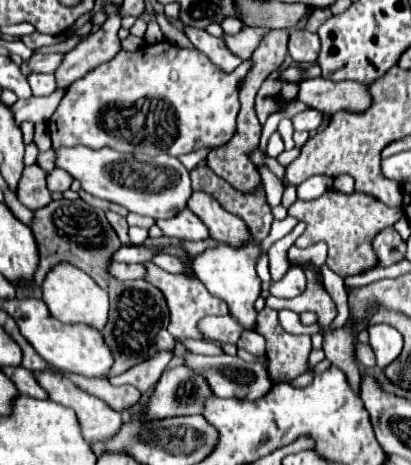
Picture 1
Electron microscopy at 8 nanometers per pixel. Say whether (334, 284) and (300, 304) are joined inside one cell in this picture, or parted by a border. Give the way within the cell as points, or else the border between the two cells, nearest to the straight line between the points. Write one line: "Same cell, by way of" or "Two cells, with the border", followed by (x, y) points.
Two cells, with the border (322, 283), (335, 302), (338, 311), (338, 315), (330, 325), (329, 330)

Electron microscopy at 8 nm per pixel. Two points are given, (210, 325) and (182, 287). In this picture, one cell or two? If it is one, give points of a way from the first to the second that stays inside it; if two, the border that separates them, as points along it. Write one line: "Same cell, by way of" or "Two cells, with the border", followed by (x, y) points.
Two cells, with the border (203, 340), (202, 334), (200, 333), (200, 331), (198, 331), (198, 323), (205, 316), (218, 316), (230, 314)

